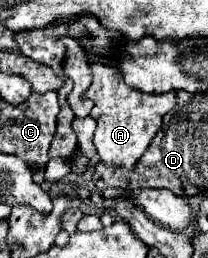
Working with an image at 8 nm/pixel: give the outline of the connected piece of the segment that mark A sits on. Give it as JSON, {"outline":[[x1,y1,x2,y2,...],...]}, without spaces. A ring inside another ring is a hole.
{"outline":[[103,65,95,73,91,87,85,91,85,95,95,103,95,107,91,109,91,117,97,121,93,143,97,147,99,157,105,163,131,169,139,161,139,157,147,151,149,143,159,131,163,115,175,107,175,93,171,91,171,93,147,95,143,91,131,89,125,85,123,77,117,71,113,73,113,69,107,69],[107,73,113,77,107,77]]}

